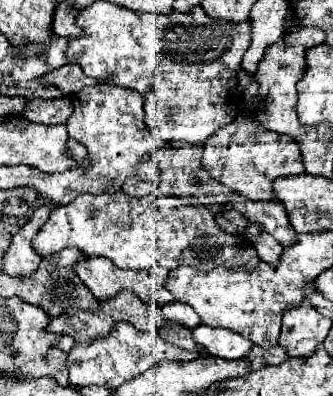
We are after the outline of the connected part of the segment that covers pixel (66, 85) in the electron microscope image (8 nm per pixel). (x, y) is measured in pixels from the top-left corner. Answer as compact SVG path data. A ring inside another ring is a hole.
M74 63L72 65L62 65L56 71L50 71L50 73L42 75L38 81L44 83L44 85L58 87L64 95L72 95L72 93L80 91L84 85L96 85L96 83L100 83L96 79L88 79L80 71L80 67L76 67Z

